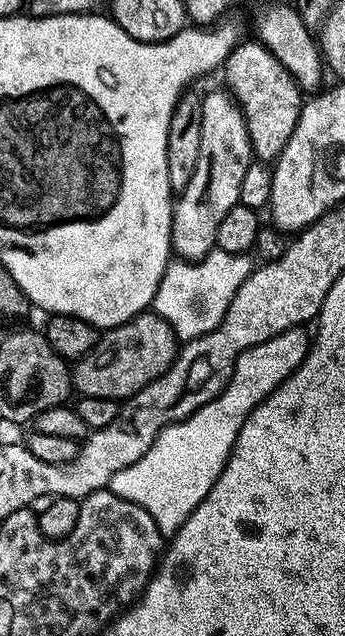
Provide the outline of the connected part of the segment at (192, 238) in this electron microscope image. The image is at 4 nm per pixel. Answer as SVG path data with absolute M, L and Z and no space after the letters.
M226 90L211 92L202 97L199 105L201 110L201 154L197 154L197 170L193 170L193 178L189 178L189 186L178 193L174 201L171 228L171 250L180 261L198 261L211 253L215 248L217 226L221 226L221 218L233 210L235 204L240 203L242 182L245 174L253 163L251 139L249 130L245 126L243 109L235 102L234 96Z

